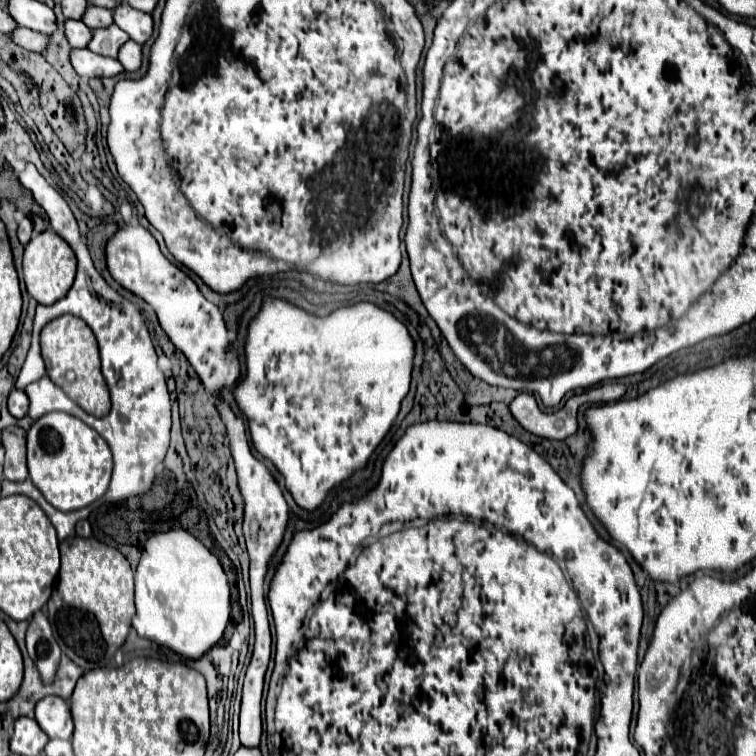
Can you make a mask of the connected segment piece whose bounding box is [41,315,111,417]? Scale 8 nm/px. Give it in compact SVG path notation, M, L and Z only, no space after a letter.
M61 315L43 327L41 347L43 347L45 357L51 361L51 371L57 377L65 377L67 371L75 371L75 381L69 383L65 379L63 391L89 415L95 415L95 417L107 415L111 409L109 389L107 389L107 383L101 373L99 347L97 347L97 339L95 339L91 327L75 315Z

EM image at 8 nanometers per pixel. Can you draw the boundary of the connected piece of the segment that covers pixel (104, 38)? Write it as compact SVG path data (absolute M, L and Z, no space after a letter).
M111 25L111 27L105 27L105 29L95 29L93 31L93 39L89 43L89 49L99 53L99 55L117 59L119 47L125 41L129 41L129 35L125 31L121 31L117 25Z

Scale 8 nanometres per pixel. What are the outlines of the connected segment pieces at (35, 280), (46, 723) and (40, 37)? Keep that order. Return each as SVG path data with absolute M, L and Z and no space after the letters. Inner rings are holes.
M43 231L25 245L25 255L23 255L25 285L29 295L37 299L41 305L53 305L55 301L67 295L67 291L75 281L75 269L77 269L77 257L73 249L65 239L61 239L53 231Z
M57 695L43 697L35 707L35 719L49 739L71 739L73 717L69 701Z
M17 27L11 33L11 41L15 41L19 47L27 49L27 51L35 51L35 53L43 53L49 45L49 35L31 31L27 27Z

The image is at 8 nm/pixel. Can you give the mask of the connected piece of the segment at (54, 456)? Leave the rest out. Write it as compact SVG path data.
M47 413L31 425L27 431L27 465L35 487L61 511L83 509L103 497L113 471L113 459L105 439L69 413Z

